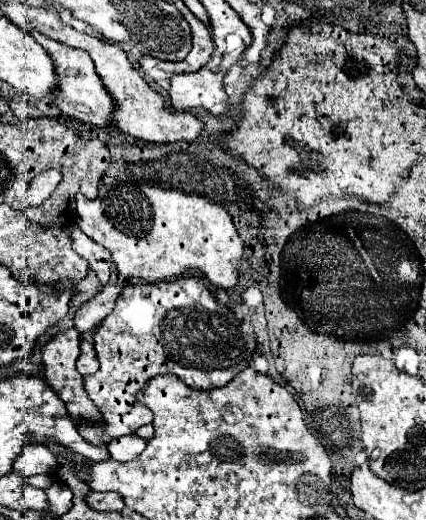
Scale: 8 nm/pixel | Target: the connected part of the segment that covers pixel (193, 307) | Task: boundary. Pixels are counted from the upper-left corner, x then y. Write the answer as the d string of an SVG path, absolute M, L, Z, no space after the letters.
M176 279L170 283L130 283L116 299L114 311L98 325L94 333L94 349L100 361L100 369L84 377L84 389L94 405L100 409L100 423L84 423L80 419L78 433L92 445L108 447L114 439L132 435L138 427L152 423L152 411L136 401L136 391L152 377L174 373L190 387L212 389L224 387L236 373L248 367L256 349L254 337L242 333L240 323L228 307L222 307L202 279Z

